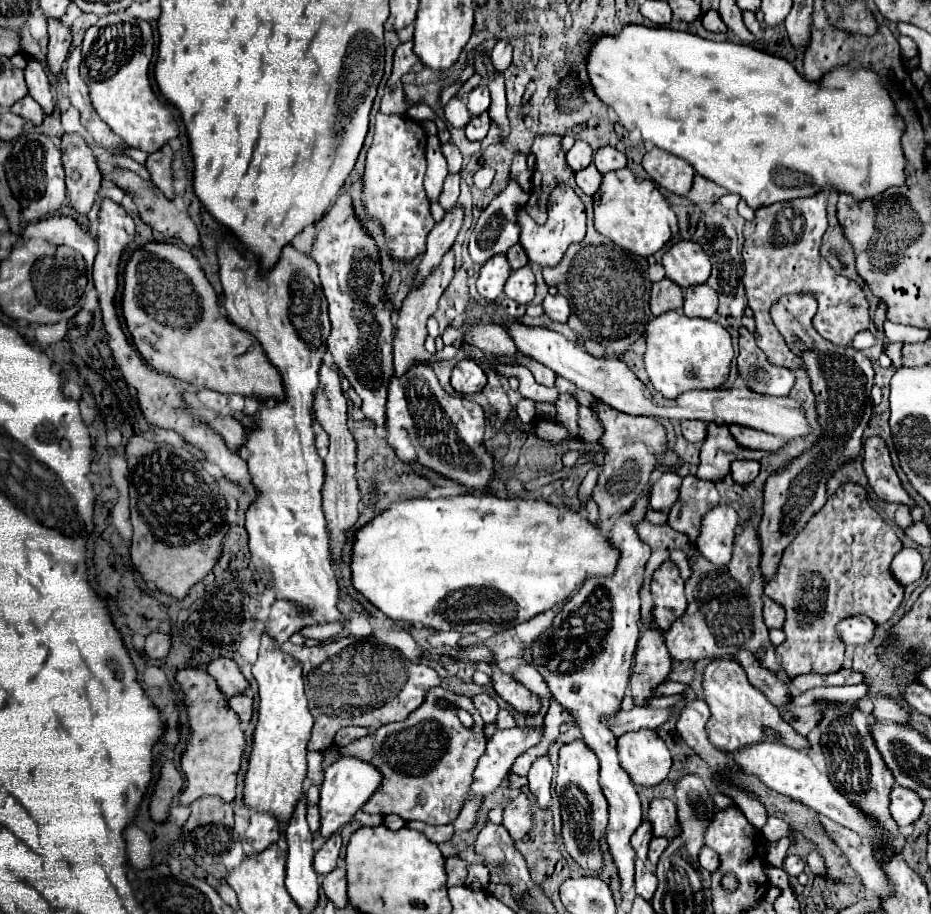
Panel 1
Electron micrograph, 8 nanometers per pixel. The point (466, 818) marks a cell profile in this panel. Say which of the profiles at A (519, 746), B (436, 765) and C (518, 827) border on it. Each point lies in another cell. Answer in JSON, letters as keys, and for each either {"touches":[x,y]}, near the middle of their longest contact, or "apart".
{"A":{"touches":[478,794]},"B":{"touches":[461,809]},"C":"apart"}

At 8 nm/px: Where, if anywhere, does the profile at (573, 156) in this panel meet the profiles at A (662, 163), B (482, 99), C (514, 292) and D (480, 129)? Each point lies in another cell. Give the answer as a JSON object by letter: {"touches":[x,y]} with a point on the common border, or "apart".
{"A":"apart","B":"apart","C":"apart","D":"apart"}

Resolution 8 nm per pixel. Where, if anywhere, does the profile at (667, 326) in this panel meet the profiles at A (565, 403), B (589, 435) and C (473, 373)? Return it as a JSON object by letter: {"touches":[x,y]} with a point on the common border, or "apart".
{"A":"apart","B":"apart","C":"apart"}

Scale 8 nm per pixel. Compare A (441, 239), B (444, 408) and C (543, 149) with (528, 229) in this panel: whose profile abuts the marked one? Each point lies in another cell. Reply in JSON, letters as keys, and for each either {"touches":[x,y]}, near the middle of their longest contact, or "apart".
{"A":"apart","B":"apart","C":{"touches":[548,201]}}

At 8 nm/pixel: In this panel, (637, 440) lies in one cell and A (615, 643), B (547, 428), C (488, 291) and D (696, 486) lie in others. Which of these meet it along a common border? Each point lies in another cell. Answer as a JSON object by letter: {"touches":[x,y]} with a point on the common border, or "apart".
{"A":{"touches":[634,503]},"B":"apart","C":"apart","D":"apart"}

